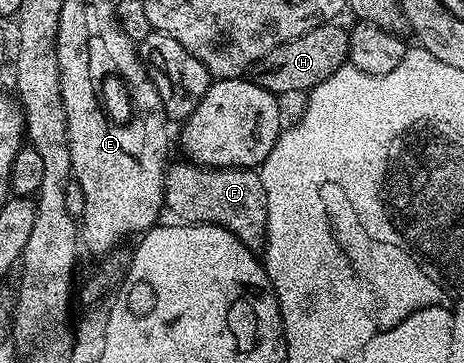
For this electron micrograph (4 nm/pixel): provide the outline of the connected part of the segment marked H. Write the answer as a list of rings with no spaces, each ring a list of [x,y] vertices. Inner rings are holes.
[[[329,22],[314,26],[314,30],[306,30],[298,38],[290,38],[290,42],[282,42],[274,46],[250,69],[250,78],[267,92],[283,94],[283,92],[307,93],[318,87],[330,74],[348,64],[348,34],[349,29],[343,28],[340,22]]]

